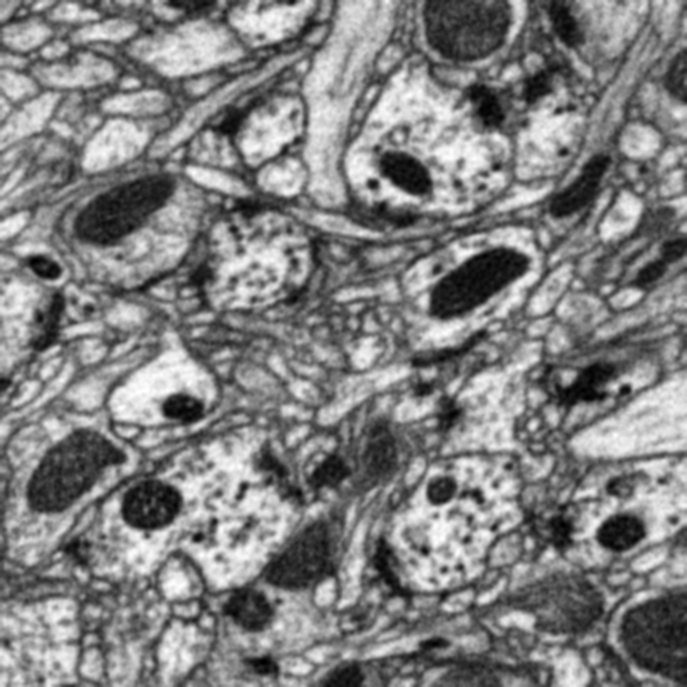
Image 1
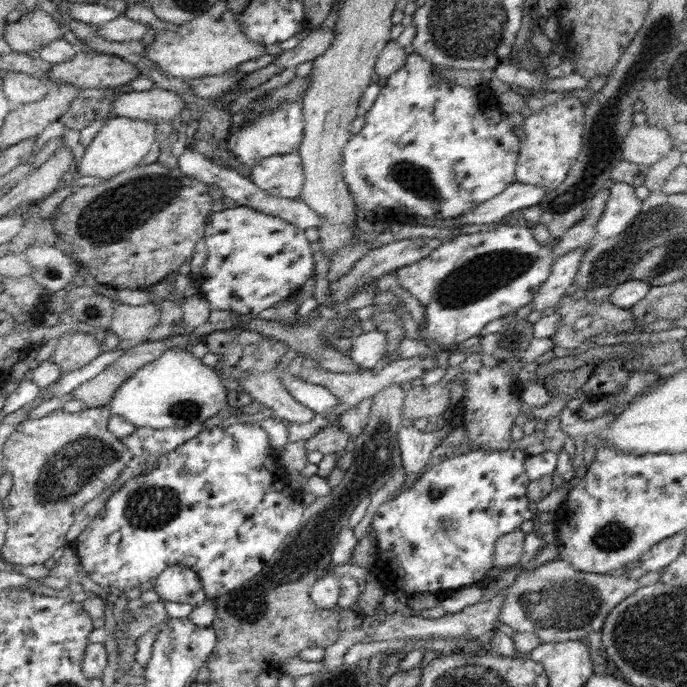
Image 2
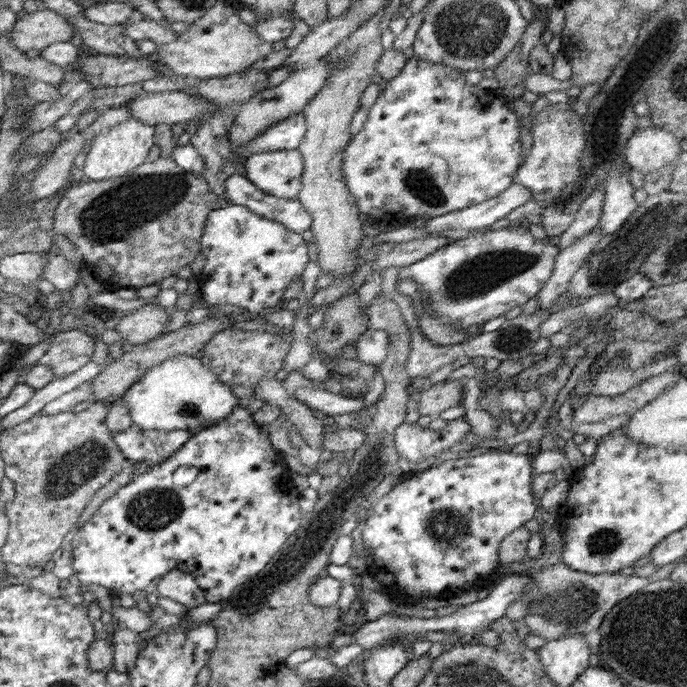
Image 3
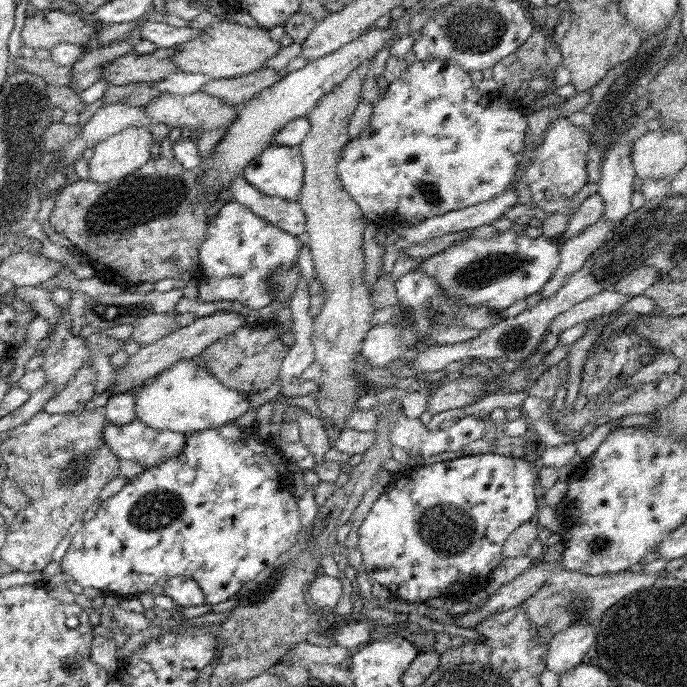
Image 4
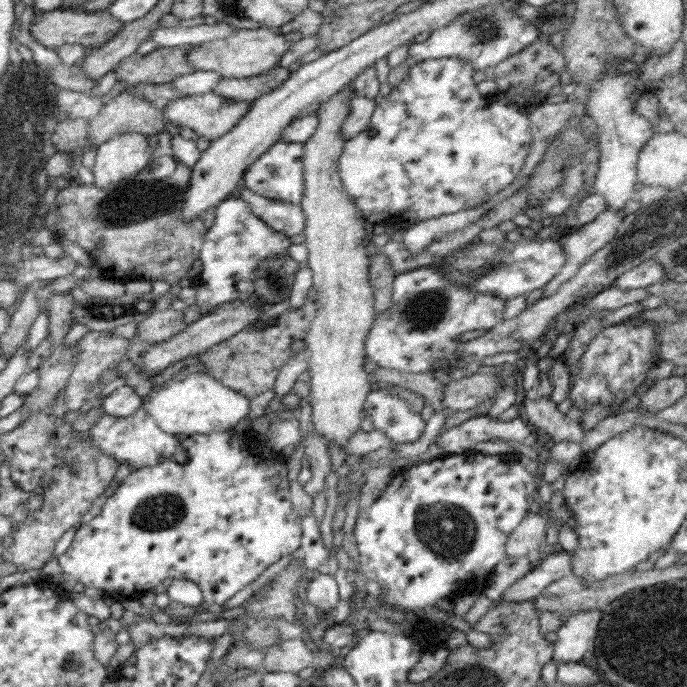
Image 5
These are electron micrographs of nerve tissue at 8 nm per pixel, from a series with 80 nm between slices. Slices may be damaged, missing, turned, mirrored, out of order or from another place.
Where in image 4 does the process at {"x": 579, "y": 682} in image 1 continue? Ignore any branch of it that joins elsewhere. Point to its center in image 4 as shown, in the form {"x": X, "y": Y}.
{"x": 569, "y": 648}

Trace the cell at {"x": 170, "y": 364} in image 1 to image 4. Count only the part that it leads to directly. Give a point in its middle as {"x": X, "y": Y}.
{"x": 182, "y": 399}

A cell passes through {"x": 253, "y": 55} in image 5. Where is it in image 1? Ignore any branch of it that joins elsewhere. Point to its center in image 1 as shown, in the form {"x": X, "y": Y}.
{"x": 197, "y": 46}

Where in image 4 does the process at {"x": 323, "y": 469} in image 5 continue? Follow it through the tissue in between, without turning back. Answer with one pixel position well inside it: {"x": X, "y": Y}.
{"x": 314, "y": 436}

